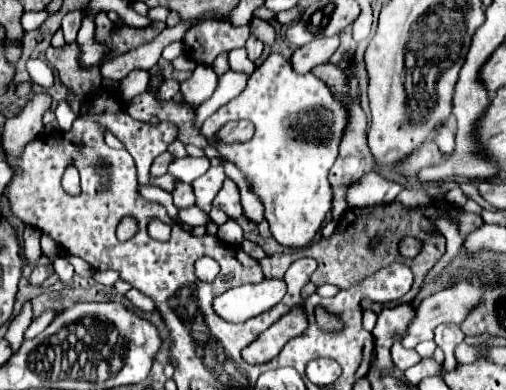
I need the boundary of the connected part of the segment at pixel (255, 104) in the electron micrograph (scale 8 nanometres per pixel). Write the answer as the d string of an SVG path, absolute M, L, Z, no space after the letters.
M269 54L249 78L249 86L235 100L209 116L201 132L213 138L229 120L249 120L255 124L255 136L249 142L233 146L217 144L217 150L251 180L251 188L263 200L273 238L287 248L311 244L331 210L333 190L327 174L337 158L347 124L345 104L337 102L319 78L309 74L301 76L281 54Z

